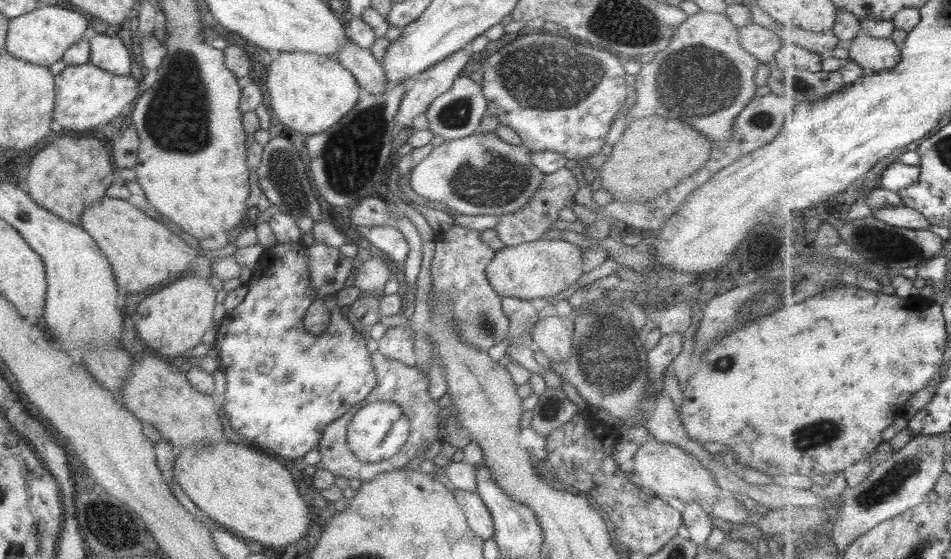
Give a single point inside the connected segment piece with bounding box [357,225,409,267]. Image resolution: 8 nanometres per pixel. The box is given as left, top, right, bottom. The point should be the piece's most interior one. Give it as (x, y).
(393, 247)

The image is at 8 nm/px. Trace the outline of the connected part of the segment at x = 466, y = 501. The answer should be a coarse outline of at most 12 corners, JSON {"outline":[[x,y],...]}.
{"outline":[[449,487],[469,530],[491,539],[492,519],[479,495]]}

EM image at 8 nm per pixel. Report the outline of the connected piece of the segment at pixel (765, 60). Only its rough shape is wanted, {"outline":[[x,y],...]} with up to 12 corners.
{"outline":[[762,26],[738,28],[739,48],[771,64],[783,42]]}

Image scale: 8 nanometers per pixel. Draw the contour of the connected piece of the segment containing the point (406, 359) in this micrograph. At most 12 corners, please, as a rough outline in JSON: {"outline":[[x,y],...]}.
{"outline":[[386,328],[377,351],[407,366],[415,364],[413,332]]}

